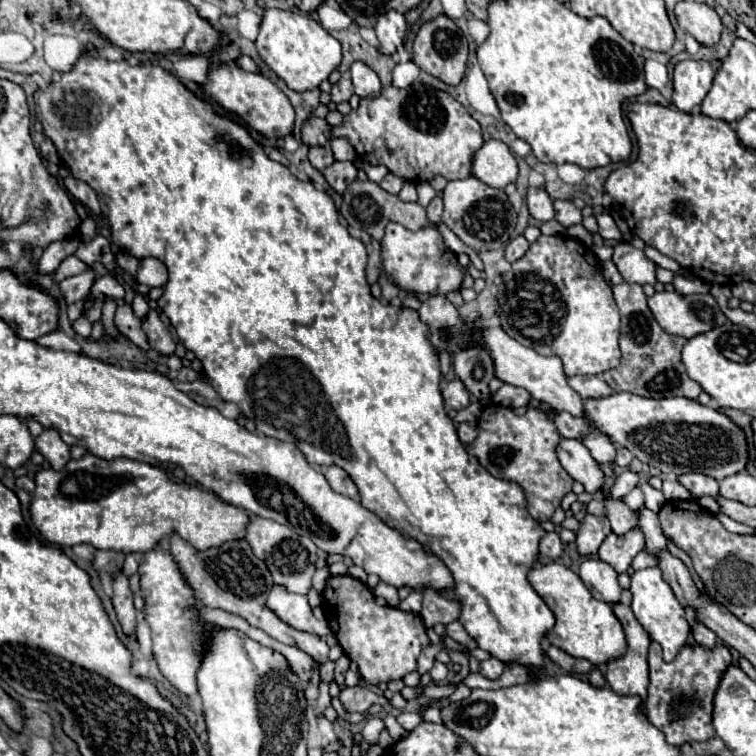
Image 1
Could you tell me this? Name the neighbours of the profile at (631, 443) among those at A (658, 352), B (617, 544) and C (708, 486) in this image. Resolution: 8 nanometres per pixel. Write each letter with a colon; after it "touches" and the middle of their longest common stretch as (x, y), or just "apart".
A: touches (655, 397)
B: apart
C: touches (699, 473)

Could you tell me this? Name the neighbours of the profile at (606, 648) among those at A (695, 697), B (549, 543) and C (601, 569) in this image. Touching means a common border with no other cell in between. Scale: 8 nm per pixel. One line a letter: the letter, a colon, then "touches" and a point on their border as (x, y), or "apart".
A: apart
B: touches (552, 561)
C: touches (590, 591)

